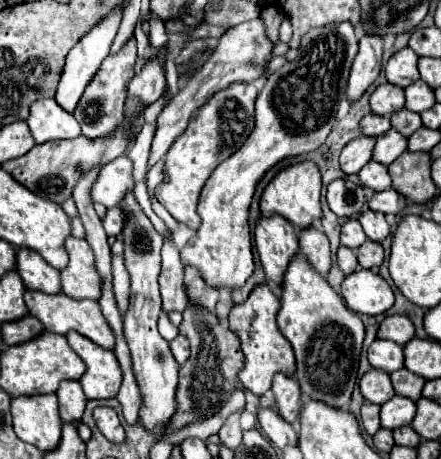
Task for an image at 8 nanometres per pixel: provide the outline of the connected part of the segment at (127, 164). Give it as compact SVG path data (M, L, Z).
M120 155L102 167L96 185L92 187L92 199L106 207L114 207L132 189L134 189L132 161L126 155Z

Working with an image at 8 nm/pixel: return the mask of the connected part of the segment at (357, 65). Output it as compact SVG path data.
M362 37L360 51L354 59L350 81L348 81L348 103L358 101L366 89L376 81L382 67L382 37Z

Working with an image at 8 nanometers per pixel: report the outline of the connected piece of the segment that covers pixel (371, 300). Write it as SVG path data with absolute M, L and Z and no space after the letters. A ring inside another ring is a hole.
M354 271L342 283L342 297L356 313L380 315L394 305L392 287L374 271Z

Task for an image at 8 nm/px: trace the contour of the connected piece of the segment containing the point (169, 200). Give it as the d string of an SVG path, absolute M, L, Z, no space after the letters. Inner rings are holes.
M230 85L228 89L216 93L204 107L200 107L198 117L190 121L184 135L178 137L178 141L164 157L166 181L156 187L156 197L176 221L188 225L190 229L200 227L196 205L204 183L208 181L218 163L222 163L242 147L242 143L254 129L256 95L258 89L254 85Z

